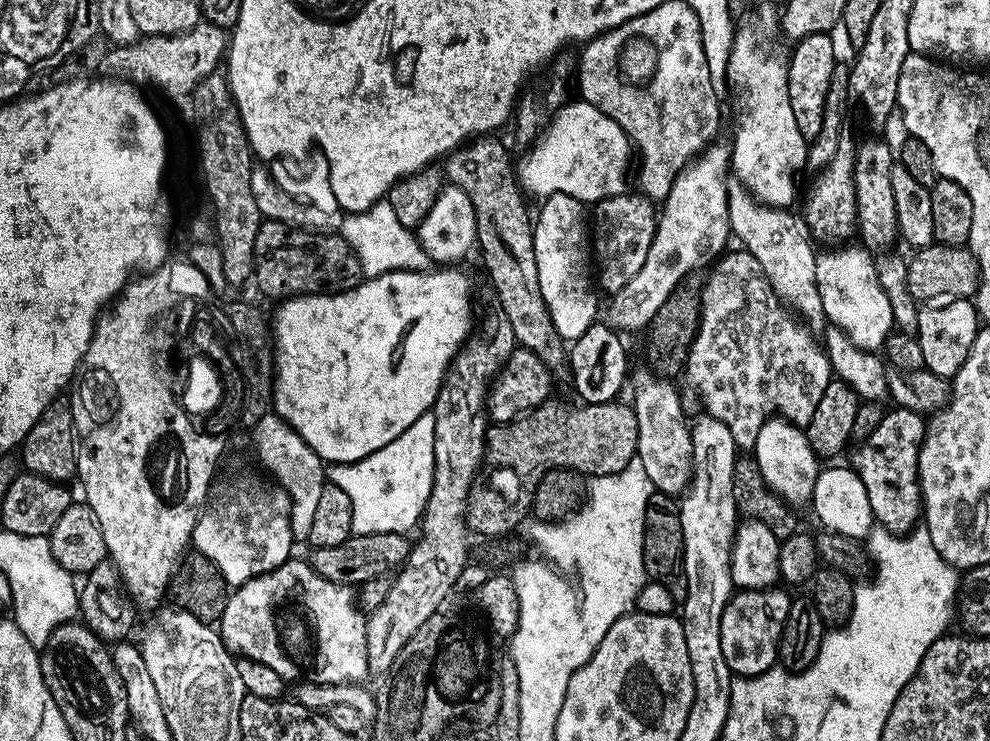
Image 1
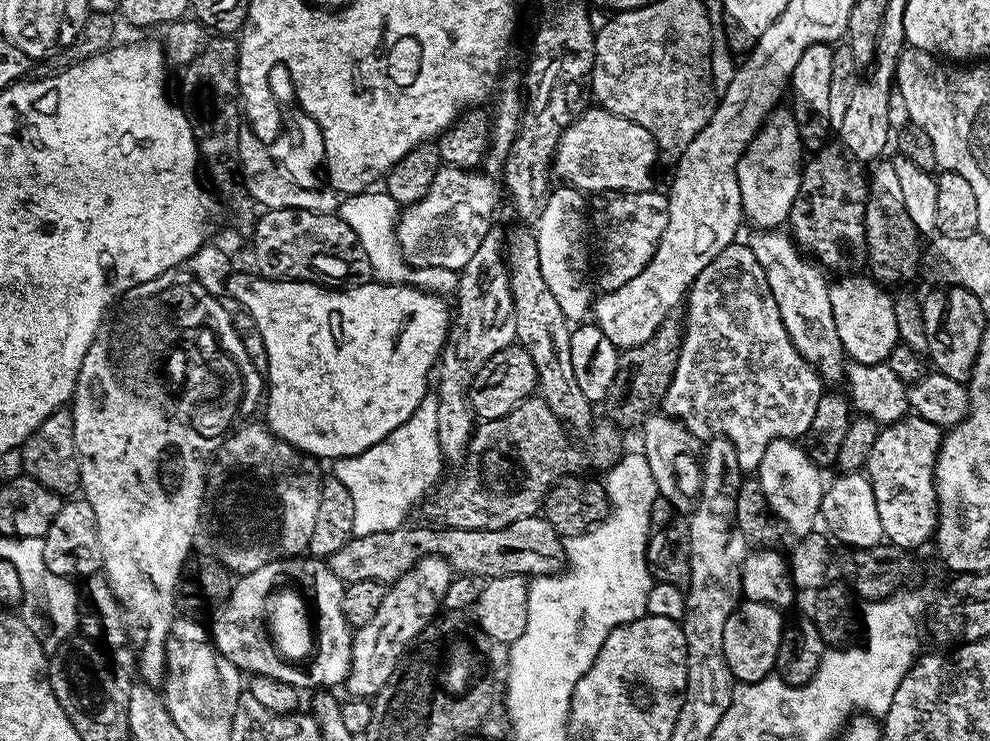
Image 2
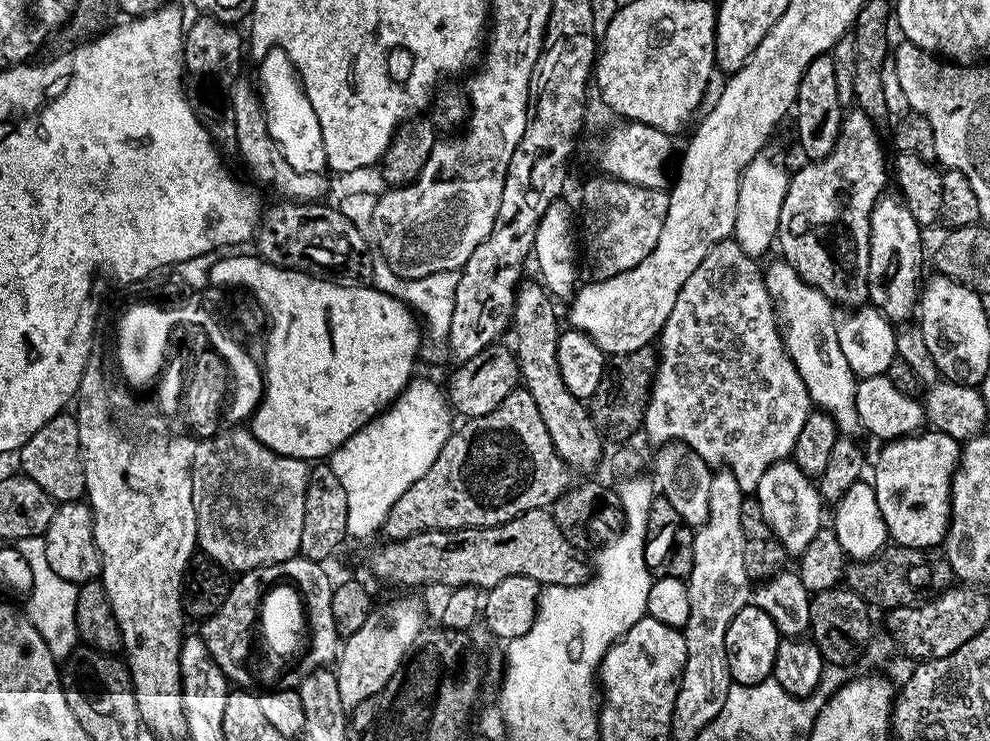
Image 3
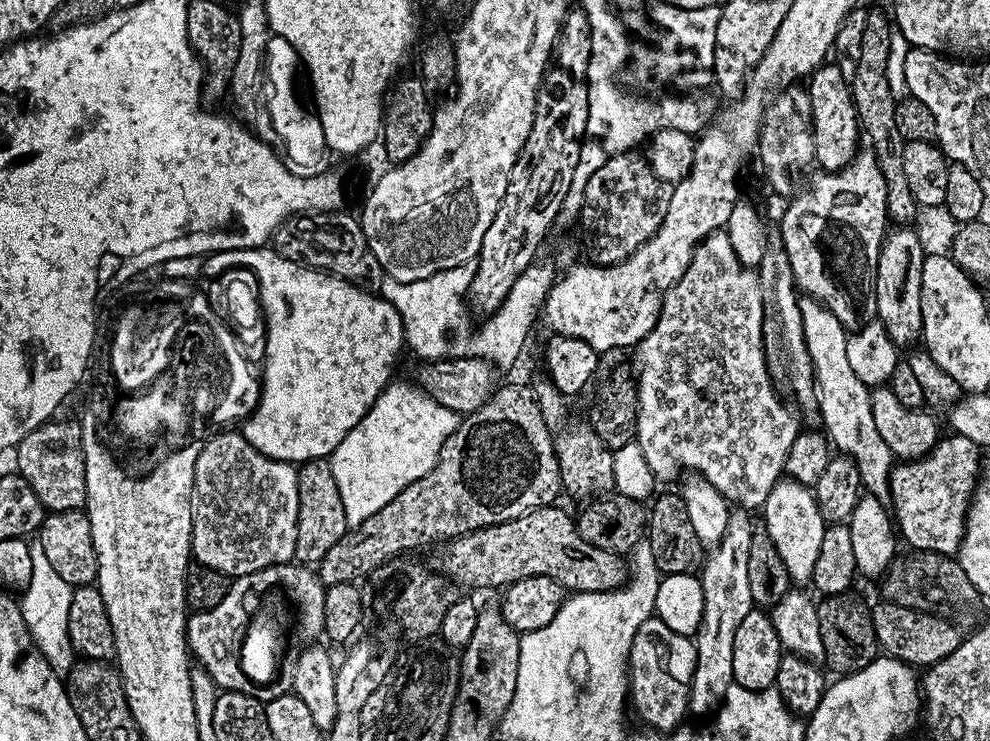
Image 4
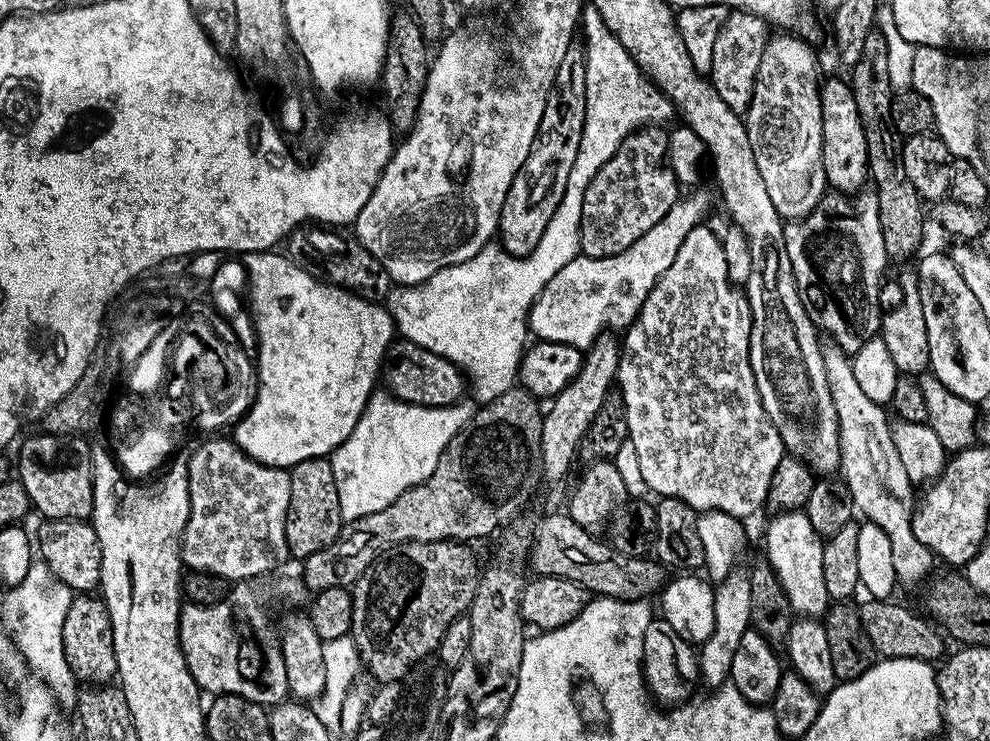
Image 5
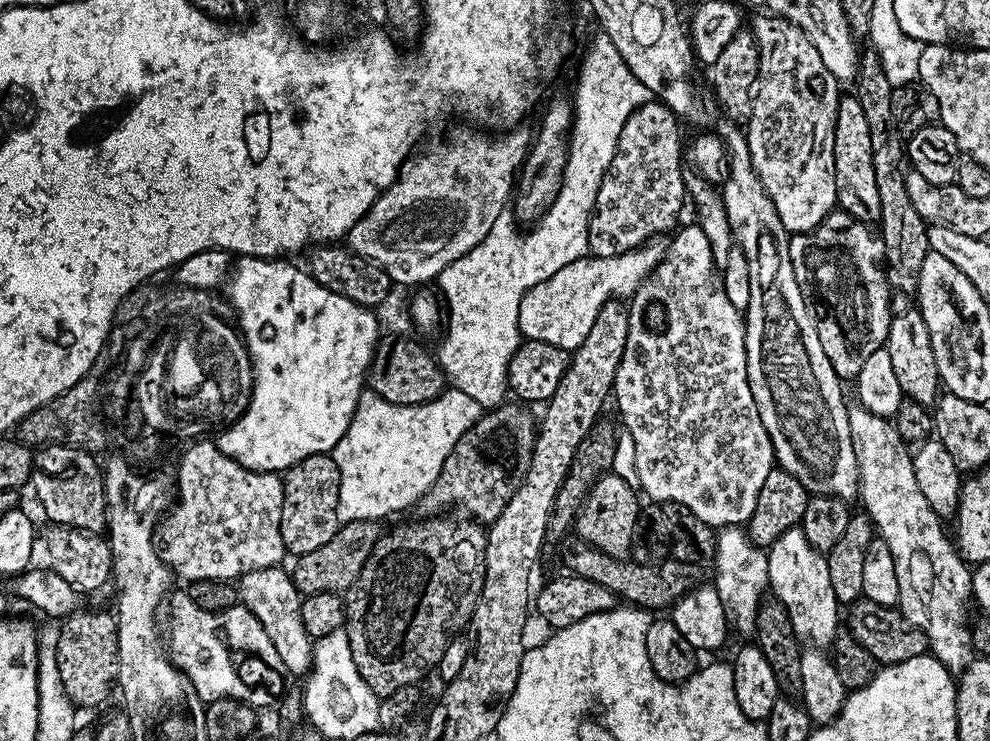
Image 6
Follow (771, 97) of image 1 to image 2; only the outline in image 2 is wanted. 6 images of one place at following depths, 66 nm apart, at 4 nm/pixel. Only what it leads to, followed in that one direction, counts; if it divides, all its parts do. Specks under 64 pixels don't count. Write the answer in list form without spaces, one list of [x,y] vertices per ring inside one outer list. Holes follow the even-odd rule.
[[[773,111],[765,120],[736,167],[740,201],[744,207],[743,219],[747,223],[749,220],[756,230],[776,230],[787,225],[794,198],[800,193],[800,174],[806,149],[791,111],[780,111]]]

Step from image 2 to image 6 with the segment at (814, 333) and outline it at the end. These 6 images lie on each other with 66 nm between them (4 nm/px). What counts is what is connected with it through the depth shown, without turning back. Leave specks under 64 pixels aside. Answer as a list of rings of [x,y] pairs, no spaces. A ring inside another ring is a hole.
[[[859,406],[849,407],[850,434],[854,442],[854,454],[858,458],[860,471],[859,499],[864,499],[863,511],[870,517],[878,529],[879,539],[886,542],[890,554],[894,558],[891,568],[893,577],[898,582],[900,598],[898,611],[907,624],[918,629],[928,640],[928,652],[938,662],[946,665],[949,672],[959,674],[972,663],[974,651],[971,644],[973,629],[968,622],[968,600],[973,599],[972,572],[969,565],[954,551],[953,543],[940,529],[941,517],[926,502],[922,490],[918,490],[918,482],[914,478],[914,466],[909,445],[898,434],[895,423],[891,419],[874,414]]]

